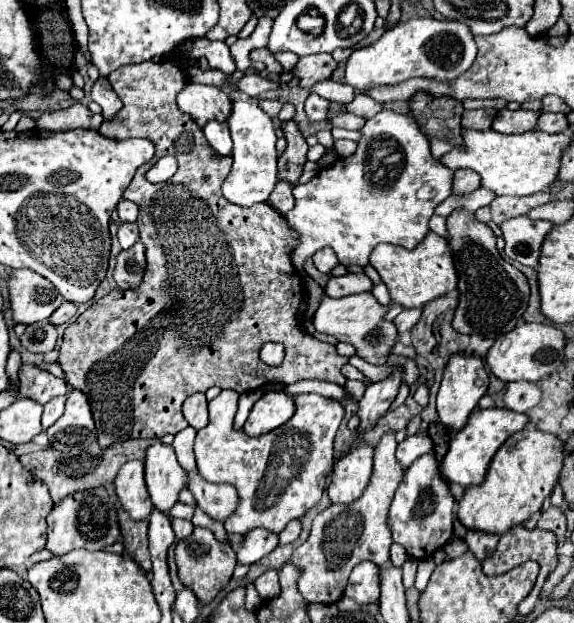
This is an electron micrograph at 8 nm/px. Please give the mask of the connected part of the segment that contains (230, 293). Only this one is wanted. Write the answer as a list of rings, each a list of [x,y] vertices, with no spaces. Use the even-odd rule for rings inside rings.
[[[162,61],[162,63],[140,63],[136,67],[120,67],[116,69],[112,75],[108,75],[108,81],[112,85],[112,89],[116,91],[116,95],[120,97],[120,101],[124,103],[124,107],[120,109],[120,113],[116,113],[116,117],[106,119],[102,123],[102,127],[98,129],[102,135],[110,137],[110,139],[128,139],[128,137],[146,137],[156,145],[156,155],[154,161],[164,157],[164,155],[172,155],[178,159],[178,171],[170,177],[168,183],[148,183],[146,179],[146,171],[152,165],[144,165],[140,167],[140,171],[136,171],[132,183],[128,185],[128,189],[124,191],[122,199],[128,199],[132,203],[136,203],[140,207],[140,215],[138,215],[138,227],[140,227],[140,241],[146,247],[146,273],[144,279],[138,287],[122,291],[122,289],[114,289],[110,291],[106,297],[98,299],[92,307],[88,307],[72,325],[68,325],[62,345],[60,345],[60,353],[58,353],[58,363],[64,371],[64,377],[68,381],[68,385],[72,385],[74,389],[82,391],[92,407],[92,415],[94,415],[94,423],[96,423],[96,435],[98,435],[98,443],[100,447],[110,447],[118,441],[128,441],[128,439],[162,439],[164,435],[176,435],[180,433],[184,427],[188,427],[188,423],[184,423],[182,417],[182,403],[186,397],[194,395],[194,393],[206,393],[210,387],[220,387],[220,389],[232,389],[236,393],[250,393],[256,391],[268,383],[282,383],[282,385],[290,385],[296,383],[300,379],[318,379],[318,381],[328,381],[328,383],[336,383],[336,385],[344,385],[346,377],[342,375],[342,365],[348,363],[348,357],[342,357],[336,353],[334,345],[322,343],[316,337],[312,337],[308,331],[304,331],[302,321],[300,321],[300,305],[306,299],[306,289],[302,285],[302,277],[298,275],[298,271],[294,269],[292,261],[290,261],[290,253],[292,249],[296,249],[300,245],[300,237],[298,233],[290,227],[290,223],[286,221],[284,215],[280,215],[276,209],[272,209],[268,203],[258,203],[256,207],[240,207],[230,203],[222,191],[220,185],[228,175],[228,169],[232,165],[232,159],[216,159],[216,155],[212,155],[212,149],[206,145],[204,133],[202,129],[188,117],[184,115],[178,107],[176,107],[176,95],[186,87],[188,77],[186,73],[170,63],[170,61]],[[268,341],[276,341],[282,343],[286,349],[286,357],[284,363],[280,367],[268,367],[260,361],[258,351],[264,343]]]

